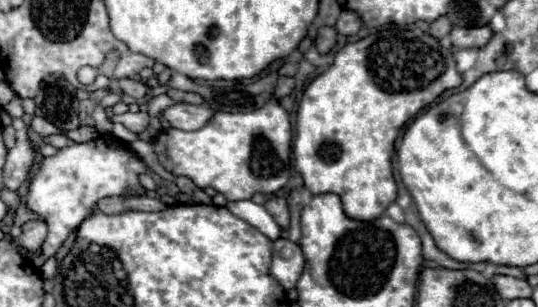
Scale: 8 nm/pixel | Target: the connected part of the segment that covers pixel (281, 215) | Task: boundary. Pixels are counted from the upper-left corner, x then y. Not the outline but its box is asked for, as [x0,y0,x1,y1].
[266,195,290,229]

